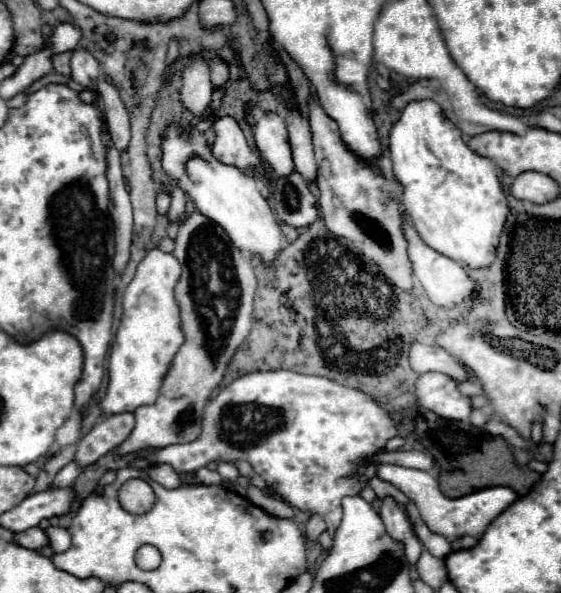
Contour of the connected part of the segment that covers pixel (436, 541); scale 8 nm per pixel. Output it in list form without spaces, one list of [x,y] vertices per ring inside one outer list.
[[[411,501],[405,505],[405,509],[407,509],[407,515],[409,515],[409,517],[411,517],[411,521],[413,521],[415,533],[417,533],[417,537],[419,537],[419,541],[425,545],[425,549],[427,549],[433,557],[445,559],[445,557],[451,553],[451,545],[447,543],[447,539],[445,539],[445,537],[441,537],[441,535],[431,533],[431,531],[425,527],[425,523],[423,523],[423,521],[421,521],[421,517],[419,517],[417,507],[415,507]]]

